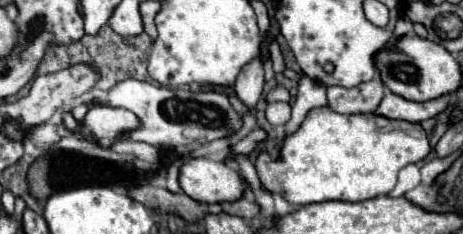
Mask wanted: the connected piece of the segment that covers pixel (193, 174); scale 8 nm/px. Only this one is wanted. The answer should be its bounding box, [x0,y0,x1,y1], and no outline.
[180,157,246,203]

